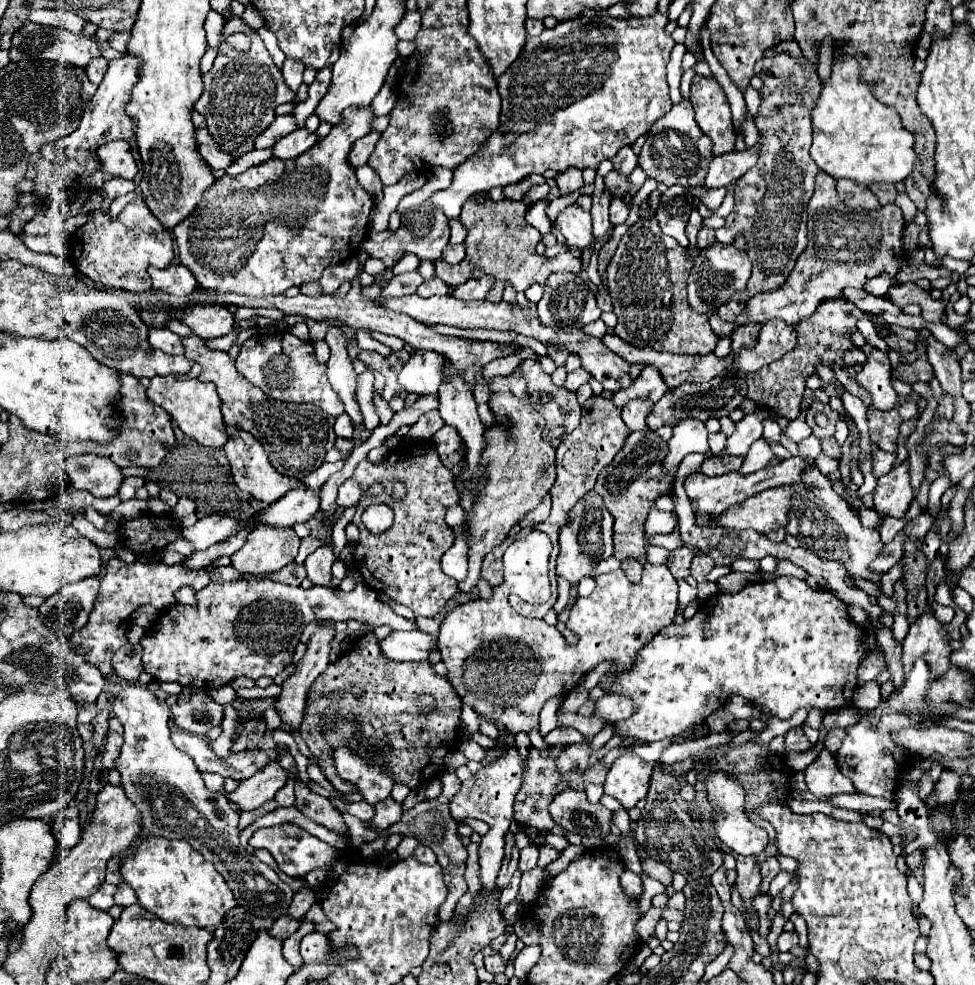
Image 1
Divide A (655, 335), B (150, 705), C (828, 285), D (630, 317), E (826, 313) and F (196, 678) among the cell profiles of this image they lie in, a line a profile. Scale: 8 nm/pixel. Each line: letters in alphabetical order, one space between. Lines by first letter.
A D
B
C
E
F

